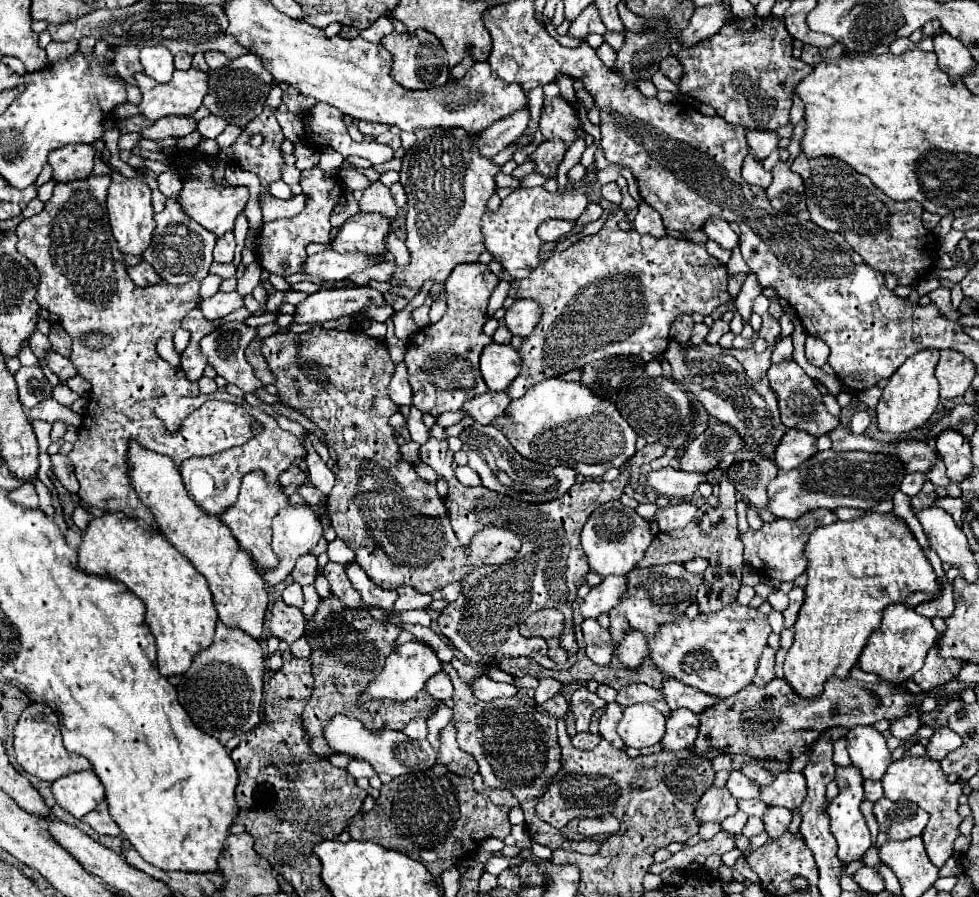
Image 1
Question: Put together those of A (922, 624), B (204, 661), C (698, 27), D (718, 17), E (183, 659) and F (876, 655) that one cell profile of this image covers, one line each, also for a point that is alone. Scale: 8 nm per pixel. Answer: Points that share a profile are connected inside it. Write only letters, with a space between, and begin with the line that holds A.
A F
B
C D
E

